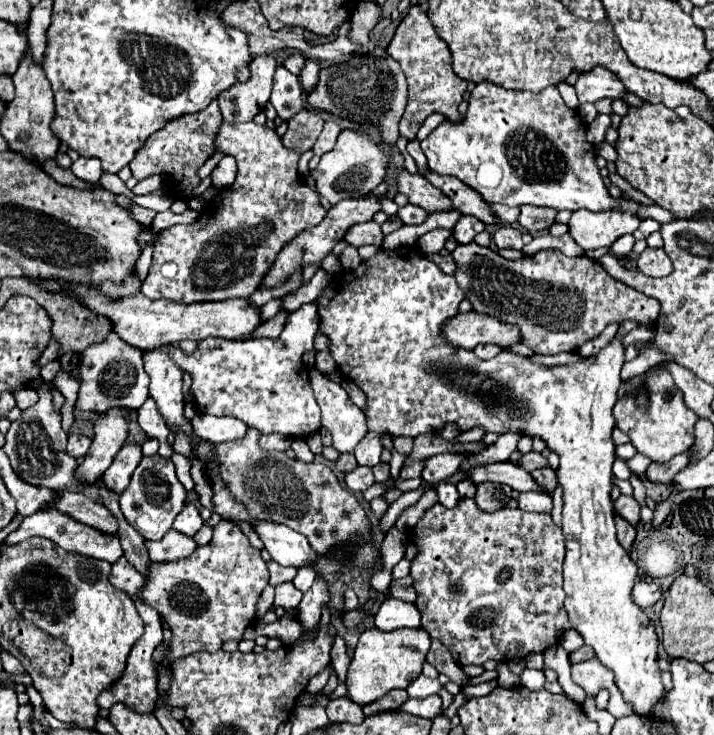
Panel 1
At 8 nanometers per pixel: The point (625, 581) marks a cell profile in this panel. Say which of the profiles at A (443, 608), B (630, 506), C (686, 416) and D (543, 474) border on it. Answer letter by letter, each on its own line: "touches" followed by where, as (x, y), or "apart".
A: touches (563, 578)
B: touches (613, 508)
C: touches (613, 415)
D: touches (556, 477)

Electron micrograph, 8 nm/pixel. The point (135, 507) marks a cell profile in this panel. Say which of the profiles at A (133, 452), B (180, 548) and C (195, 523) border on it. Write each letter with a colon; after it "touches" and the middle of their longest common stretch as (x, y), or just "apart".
A: touches (131, 475)
B: touches (159, 539)
C: touches (178, 514)

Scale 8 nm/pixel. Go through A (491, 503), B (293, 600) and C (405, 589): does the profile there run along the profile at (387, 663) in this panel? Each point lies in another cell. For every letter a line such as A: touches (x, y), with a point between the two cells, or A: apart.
A: apart
B: apart
C: apart

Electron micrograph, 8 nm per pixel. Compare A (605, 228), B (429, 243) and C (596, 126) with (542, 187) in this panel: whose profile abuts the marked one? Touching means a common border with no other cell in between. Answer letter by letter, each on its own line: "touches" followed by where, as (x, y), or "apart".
A: touches (605, 210)
B: apart
C: touches (586, 138)

